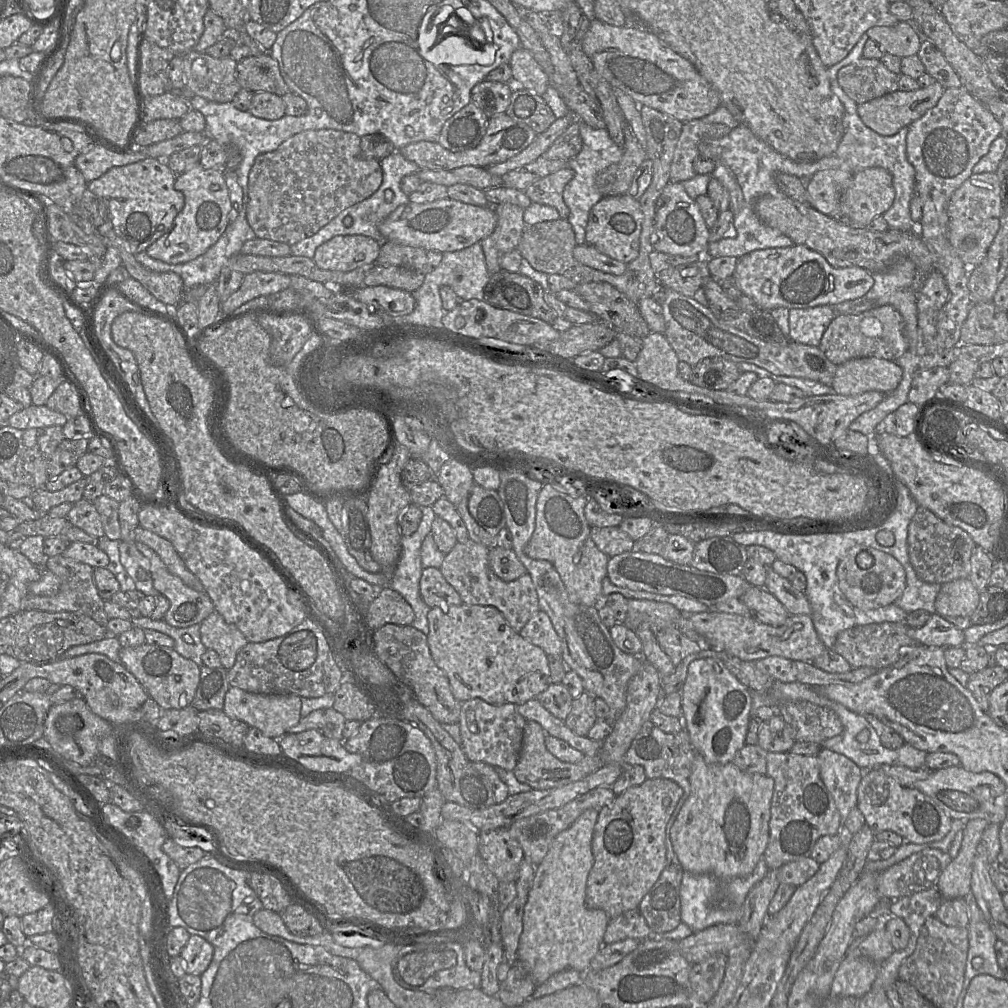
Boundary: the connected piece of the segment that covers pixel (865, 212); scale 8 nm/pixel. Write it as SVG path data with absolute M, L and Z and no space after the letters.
M882 167L856 172L840 196L840 211L855 228L867 228L877 216L893 204L895 190L892 175Z

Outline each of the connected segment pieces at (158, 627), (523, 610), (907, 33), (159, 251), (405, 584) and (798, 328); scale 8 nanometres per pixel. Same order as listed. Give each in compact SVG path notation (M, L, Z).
M132 617L133 626L143 630L155 630L170 636L175 641L174 650L186 659L203 666L202 655L207 648L201 642L200 624L186 628L177 628L163 620L152 620L150 617Z
M471 539L465 543L457 542L445 555L439 570L457 591L463 603L496 607L508 624L520 633L526 623L540 610L536 588L528 573L510 582L500 579L490 567L489 550L489 547Z
M898 22L893 26L874 26L868 29L866 34L879 43L886 53L900 58L918 54L923 39L912 22Z
M199 163L176 177L174 188L184 194L184 207L171 229L152 243L146 253L169 264L192 261L213 246L229 224L231 201L222 168L205 169Z
M431 506L420 508L422 517L417 530L410 536L401 538L401 555L388 586L398 592L412 607L414 611L412 626L428 635L428 612L431 608L426 605L420 595L420 579L423 571L421 545L431 531L436 515Z
M833 306L789 309L789 338L797 343L818 347L824 331L836 316Z

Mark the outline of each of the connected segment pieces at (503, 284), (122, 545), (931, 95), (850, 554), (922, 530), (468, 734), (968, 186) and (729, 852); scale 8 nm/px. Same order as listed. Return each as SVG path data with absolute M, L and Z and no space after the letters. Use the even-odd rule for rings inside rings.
M501 270L490 275L483 300L489 305L559 326L556 312L546 303L539 283L519 272Z
M105 535L98 539L97 547L109 557L106 567L120 584L120 591L141 591L145 596L161 595L154 588L150 560L134 543L123 540L110 540Z
M935 82L912 91L894 91L857 106L865 125L882 136L896 134L933 108L945 88Z
M862 544L849 548L840 559L837 566L837 578L839 588L848 601L862 610L876 609L895 603L906 587L905 569L897 559ZM862 551L868 551L873 556L873 565L868 569L861 569L857 564L856 557Z
M919 506L908 527L908 554L919 579L927 583L945 584L969 578L971 555L977 546L963 529L949 525L930 510Z
M480 698L464 701L458 722L462 750L472 763L484 762L494 768L513 771L520 756L526 721L516 704L493 705Z
M996 172L973 173L952 194L947 213L947 236L951 246L967 267L977 267L986 258L1000 227L1002 201Z
M696 753L689 777L690 794L671 827L674 851L685 871L709 873L720 881L750 875L767 847L771 817L771 800L774 780L767 774L748 773L740 770L733 762L710 764L700 753Z

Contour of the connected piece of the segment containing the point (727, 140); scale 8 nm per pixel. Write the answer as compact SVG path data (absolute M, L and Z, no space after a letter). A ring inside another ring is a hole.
M739 124L734 129L732 129L725 136L718 139L707 139L699 144L699 156L708 158L712 160L715 164L715 169L712 174L696 174L695 177L681 182L688 196L692 199L696 199L700 195L707 194L708 183L711 177L716 178L728 191L730 197L729 209L733 213L733 226L736 229L735 237L723 237L718 241L710 243L707 247L705 257L716 258L716 257L736 257L740 258L754 250L767 249L767 248L784 248L794 245L793 241L781 233L780 231L771 228L764 224L756 215L754 211L754 204L756 200L763 195L771 196L784 196L775 181L775 176L778 173L787 173L794 175L801 180L806 182L813 174L821 170L836 169L836 168L849 168L851 165L851 158L847 157L844 161L843 158L837 156L827 156L819 160L800 163L796 162L790 158L787 158L777 151L775 151L771 146L762 141L760 138L755 136L752 131L745 125Z

